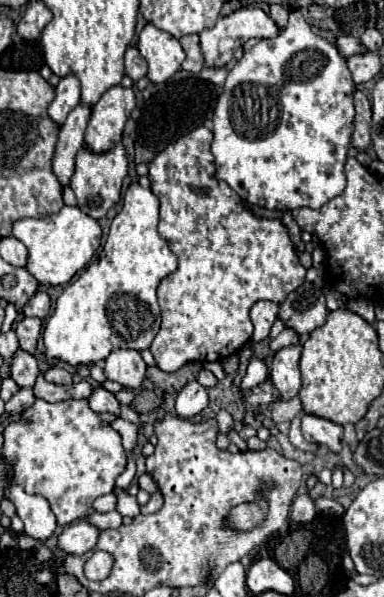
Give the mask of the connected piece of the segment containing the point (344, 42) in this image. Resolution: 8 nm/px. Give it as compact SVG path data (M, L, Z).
M341 35L341 37L337 37L335 45L339 47L339 51L343 53L345 59L349 59L351 55L363 55L363 53L367 53L367 49L363 47L363 43L361 43L359 39L351 37L351 35Z

